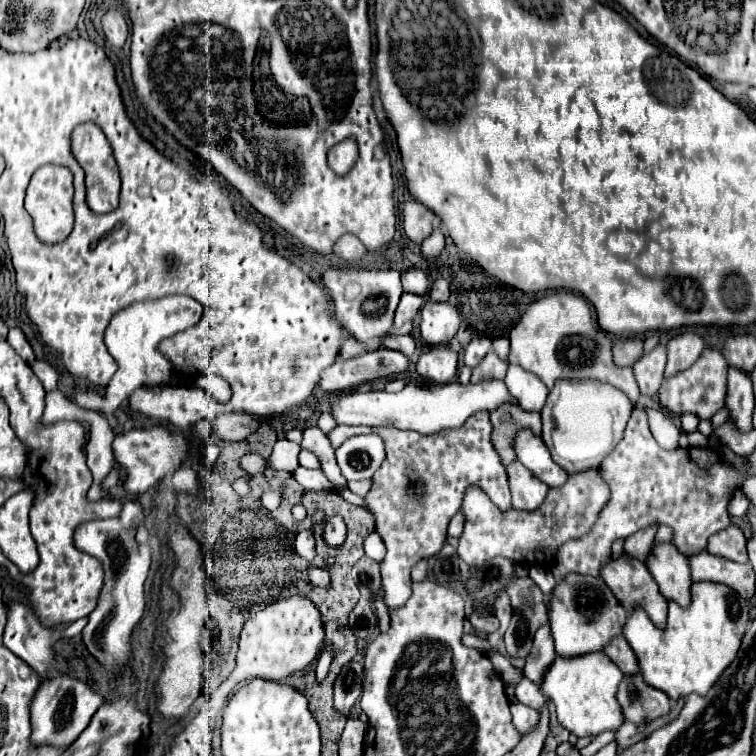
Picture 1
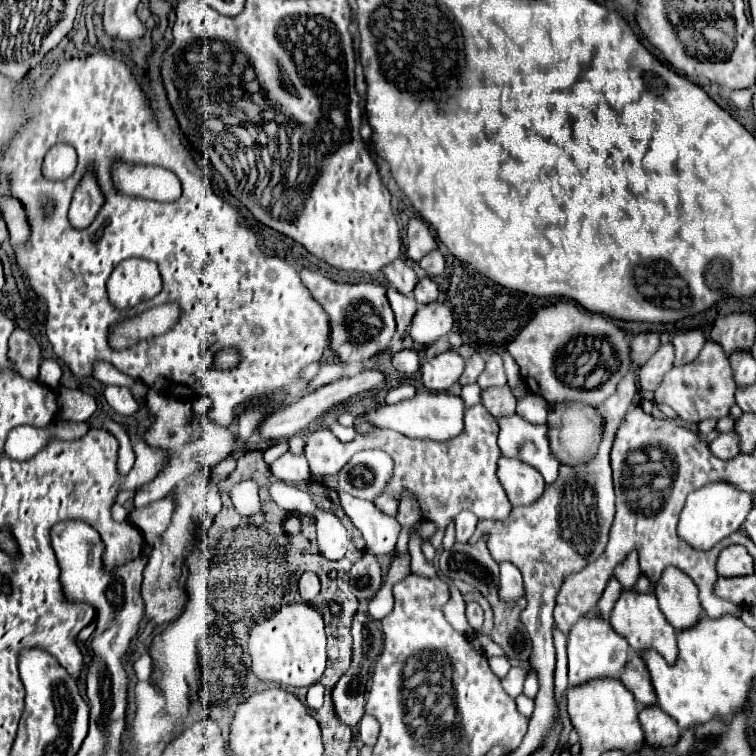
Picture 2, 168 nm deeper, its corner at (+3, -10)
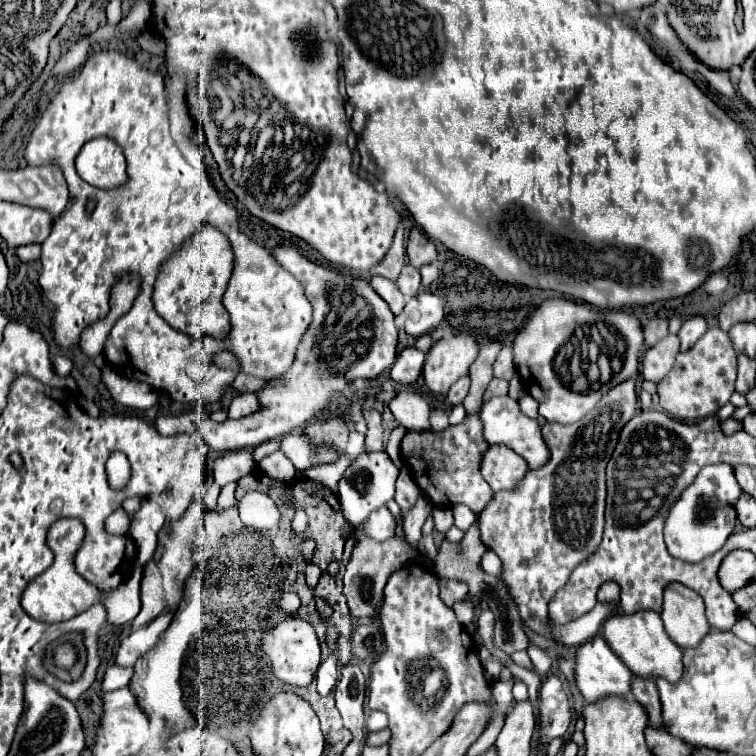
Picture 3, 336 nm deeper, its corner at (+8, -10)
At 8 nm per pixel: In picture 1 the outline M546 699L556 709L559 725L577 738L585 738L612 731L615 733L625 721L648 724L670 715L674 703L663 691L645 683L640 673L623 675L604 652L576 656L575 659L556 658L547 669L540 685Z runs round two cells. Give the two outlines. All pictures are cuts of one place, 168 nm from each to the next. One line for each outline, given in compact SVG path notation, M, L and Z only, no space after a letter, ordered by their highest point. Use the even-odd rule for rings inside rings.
M593 652L575 659L556 658L547 669L540 689L555 706L560 727L577 738L585 738L605 731L615 733L626 721L618 702L618 689L623 678L623 672L604 652Z
M640 673L624 675L618 689L618 702L626 721L638 725L670 715L675 705L665 692L645 683Z

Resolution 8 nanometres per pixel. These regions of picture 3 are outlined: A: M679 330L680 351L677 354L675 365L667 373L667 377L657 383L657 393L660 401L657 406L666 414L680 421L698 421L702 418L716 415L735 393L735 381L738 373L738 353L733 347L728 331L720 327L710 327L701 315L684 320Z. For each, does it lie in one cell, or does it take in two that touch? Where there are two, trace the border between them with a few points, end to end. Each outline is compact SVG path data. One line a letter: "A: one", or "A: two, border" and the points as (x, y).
A: two, border (709, 326), (694, 344), (688, 349), (680, 351)

